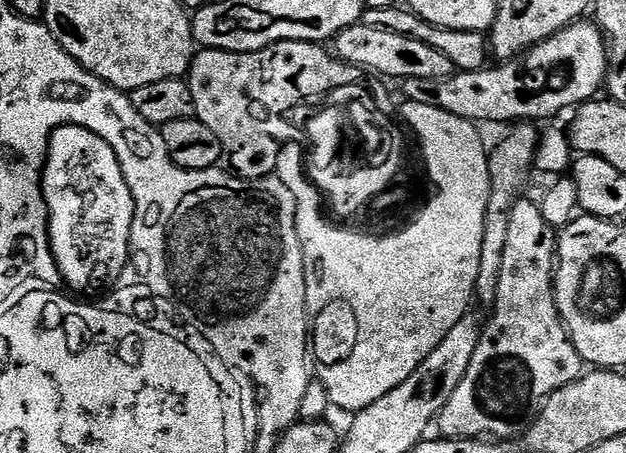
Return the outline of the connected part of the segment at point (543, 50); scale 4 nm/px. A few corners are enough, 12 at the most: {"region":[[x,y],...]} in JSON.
{"region":[[579,21],[498,67],[437,84],[479,125],[539,121],[591,102],[606,40]]}

